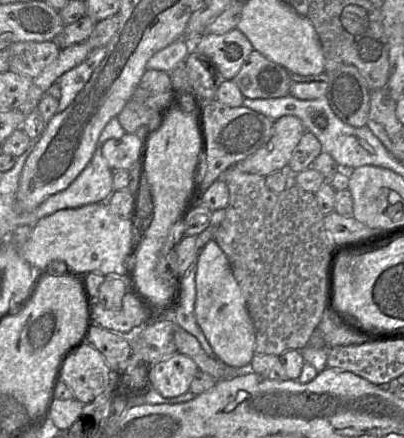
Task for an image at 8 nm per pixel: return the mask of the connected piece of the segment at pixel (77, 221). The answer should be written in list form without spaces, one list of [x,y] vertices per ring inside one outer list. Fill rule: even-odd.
[[[107,202],[91,203],[78,208],[62,209],[41,218],[33,227],[30,238],[22,245],[17,245],[19,255],[33,268],[46,269],[53,261],[62,261],[76,271],[96,272],[103,275],[126,275],[134,255],[132,218],[120,217],[113,213]]]

